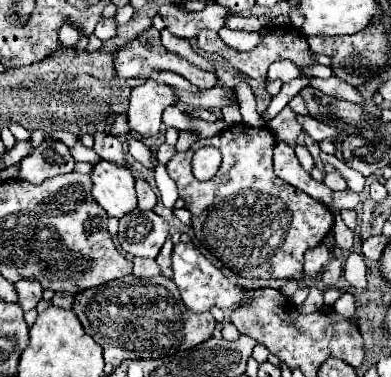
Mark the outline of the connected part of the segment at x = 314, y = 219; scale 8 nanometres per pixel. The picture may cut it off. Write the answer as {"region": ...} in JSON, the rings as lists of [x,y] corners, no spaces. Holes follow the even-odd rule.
{"region":[[[246,124],[230,126],[228,130],[212,136],[200,138],[190,150],[176,152],[176,156],[166,164],[170,178],[178,184],[180,198],[186,202],[186,210],[192,214],[192,230],[196,238],[232,272],[242,278],[292,278],[302,280],[304,276],[304,252],[320,246],[328,232],[332,230],[334,216],[324,204],[316,204],[304,192],[296,192],[290,184],[284,184],[272,170],[272,148],[276,140],[268,128],[250,128]],[[202,146],[214,146],[222,154],[222,164],[214,178],[200,182],[192,176],[192,156]]]}

